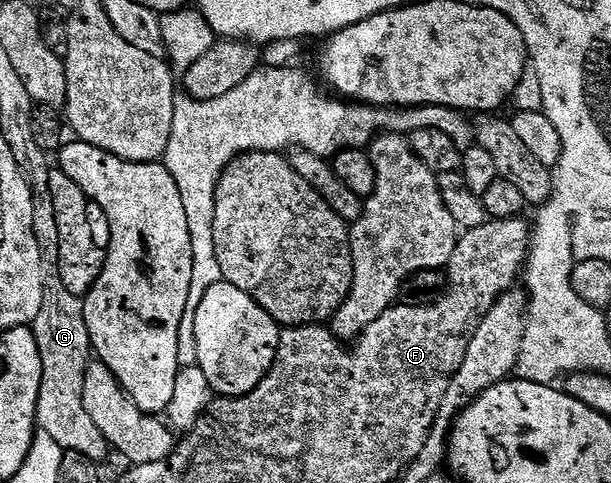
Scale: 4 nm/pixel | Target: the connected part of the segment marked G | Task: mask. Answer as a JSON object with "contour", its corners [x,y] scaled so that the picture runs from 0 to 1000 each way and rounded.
{"contour":[[[88,576],[79,588],[70,640],[64,640],[64,656],[57,656],[51,683],[67,733],[67,795],[61,799],[62,886],[74,892],[77,905],[85,905],[98,921],[101,934],[136,938],[136,946],[142,946],[151,959],[170,961],[170,950],[182,942],[178,915],[169,905],[169,896],[162,896],[162,880],[155,880],[155,872],[149,872],[142,845],[136,841],[136,789],[139,787],[139,768],[149,749],[137,625],[128,613],[110,607],[103,582]]]}

